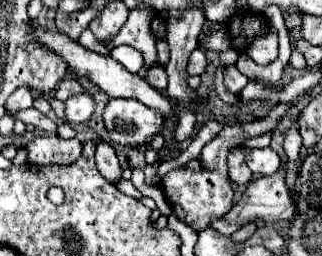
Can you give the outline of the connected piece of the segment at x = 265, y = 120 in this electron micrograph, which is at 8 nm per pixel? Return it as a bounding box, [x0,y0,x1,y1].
[161,103,291,231]

